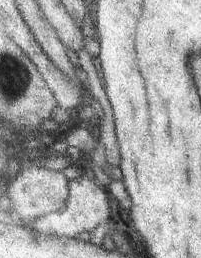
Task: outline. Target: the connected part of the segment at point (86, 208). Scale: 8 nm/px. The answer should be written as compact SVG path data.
M83 174L77 179L70 181L70 197L67 207L63 211L42 216L33 221L33 225L43 231L43 233L51 233L51 235L67 235L67 237L79 237L81 233L93 233L111 221L111 201L109 201L109 193L107 193L104 181L95 181Z

